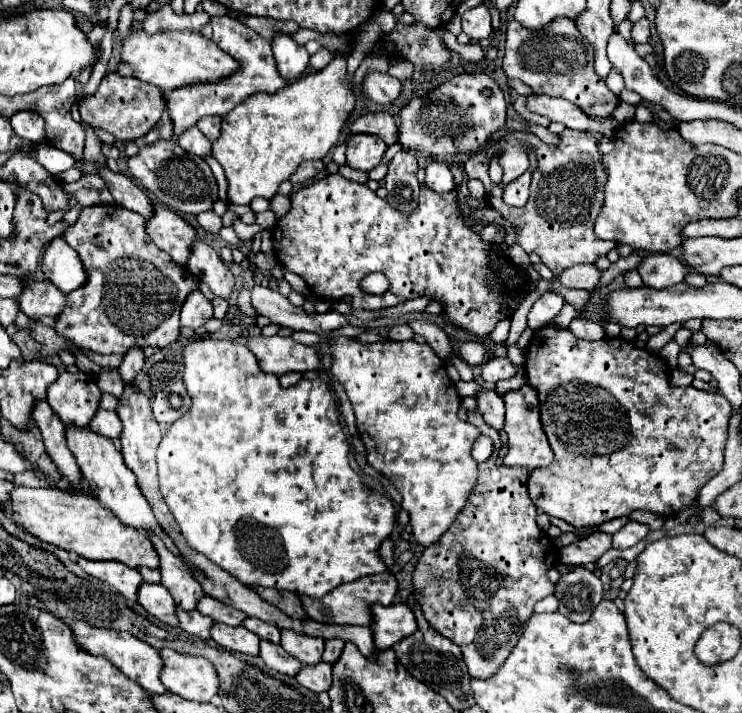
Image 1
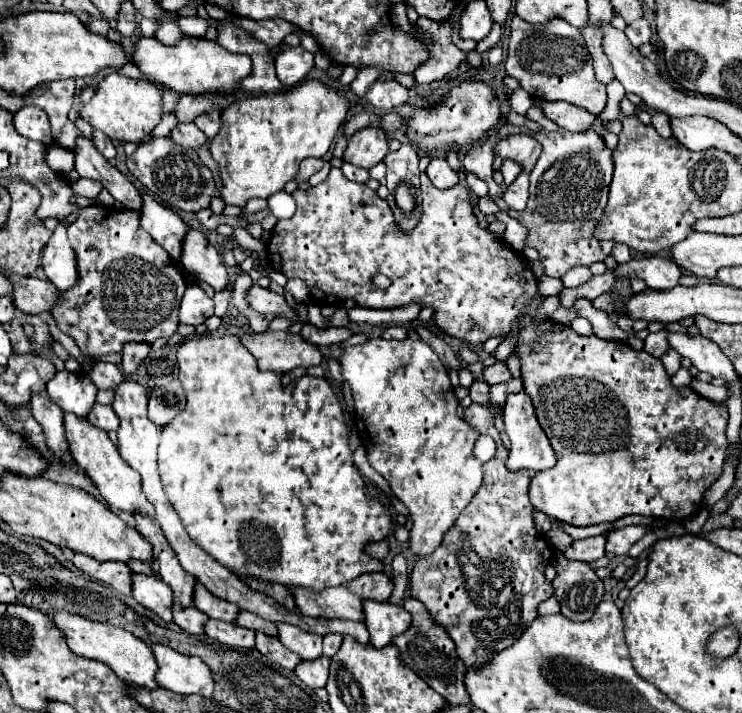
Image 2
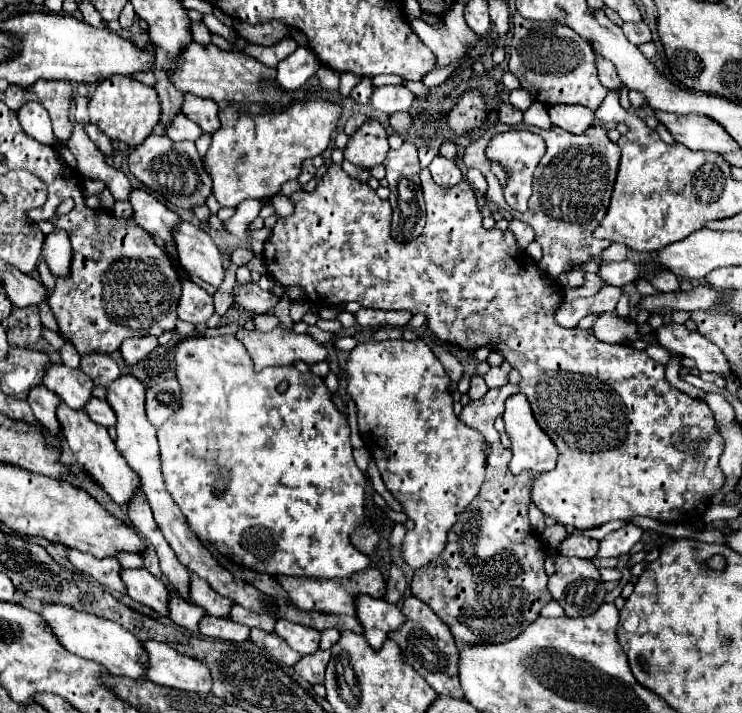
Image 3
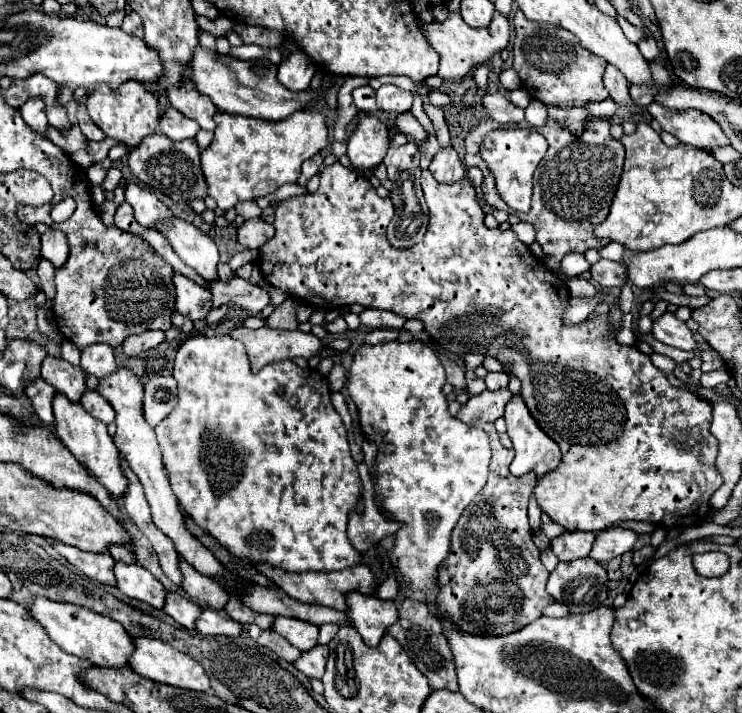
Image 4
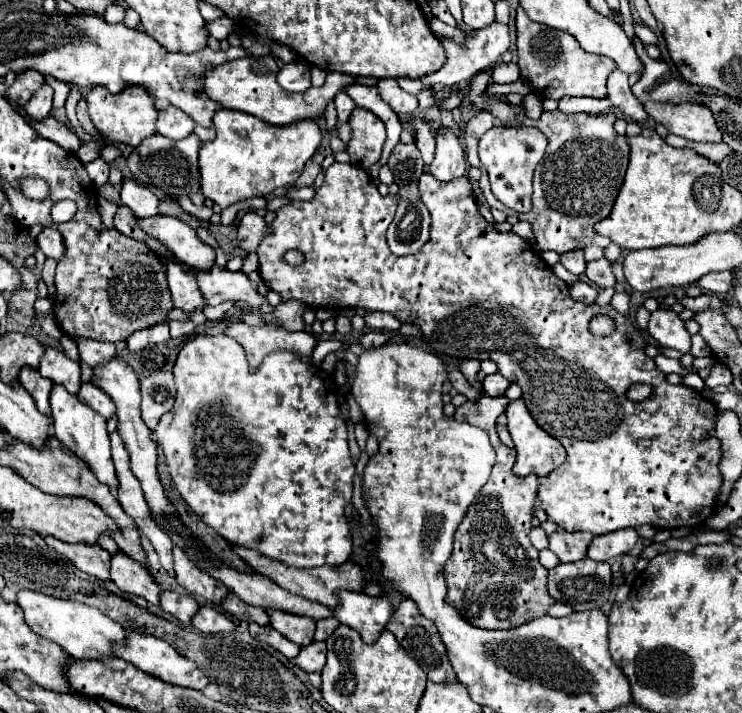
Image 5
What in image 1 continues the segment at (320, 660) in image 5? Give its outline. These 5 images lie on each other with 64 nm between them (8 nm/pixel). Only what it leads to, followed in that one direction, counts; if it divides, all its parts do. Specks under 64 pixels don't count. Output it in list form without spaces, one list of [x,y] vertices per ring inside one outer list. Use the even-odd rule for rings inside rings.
[[[320,662],[316,666],[304,666],[298,676],[298,684],[308,688],[310,692],[326,692],[328,686],[332,686],[332,666],[328,662]]]

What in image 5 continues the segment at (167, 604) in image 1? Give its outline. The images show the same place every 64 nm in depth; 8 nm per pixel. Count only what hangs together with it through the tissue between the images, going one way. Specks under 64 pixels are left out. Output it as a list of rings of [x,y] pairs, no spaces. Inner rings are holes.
[[[124,554],[112,556],[110,576],[122,592],[142,596],[154,606],[160,604],[160,592],[162,590],[160,590],[158,582],[152,578],[152,574],[140,562],[136,562]]]

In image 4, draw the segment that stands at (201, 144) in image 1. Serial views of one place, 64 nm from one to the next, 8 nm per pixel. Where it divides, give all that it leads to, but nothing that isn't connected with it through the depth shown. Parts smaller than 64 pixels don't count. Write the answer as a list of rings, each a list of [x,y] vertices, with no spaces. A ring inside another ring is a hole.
[[[172,106],[162,114],[160,128],[162,128],[162,134],[166,134],[170,140],[194,138],[196,132],[200,130],[200,126],[194,120],[188,120],[182,112],[178,112]]]

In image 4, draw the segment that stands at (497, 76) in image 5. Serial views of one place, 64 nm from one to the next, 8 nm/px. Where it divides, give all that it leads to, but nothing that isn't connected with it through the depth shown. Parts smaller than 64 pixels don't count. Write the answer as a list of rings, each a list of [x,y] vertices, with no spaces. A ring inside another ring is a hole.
[[[504,70],[504,72],[500,74],[500,82],[502,82],[502,86],[504,86],[506,90],[516,90],[516,88],[520,88],[520,78],[518,78],[518,74],[516,74],[514,70]]]

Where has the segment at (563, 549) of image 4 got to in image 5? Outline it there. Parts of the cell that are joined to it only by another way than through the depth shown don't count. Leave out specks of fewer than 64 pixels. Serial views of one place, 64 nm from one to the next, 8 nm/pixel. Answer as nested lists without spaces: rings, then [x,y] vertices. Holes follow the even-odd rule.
[[[558,530],[552,536],[548,536],[548,540],[550,540],[548,548],[560,558],[560,562],[576,562],[586,556],[592,538],[594,538],[592,532]]]

